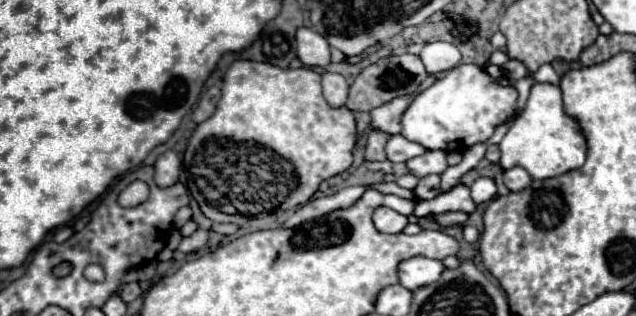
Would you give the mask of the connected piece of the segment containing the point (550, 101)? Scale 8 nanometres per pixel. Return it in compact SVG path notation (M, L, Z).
M539 84L531 86L531 94L523 112L517 116L509 132L499 142L501 150L501 166L509 170L513 166L525 168L533 180L545 180L559 176L561 172L569 172L579 168L585 162L587 146L583 134L577 130L577 122L563 112L561 90L555 84Z

